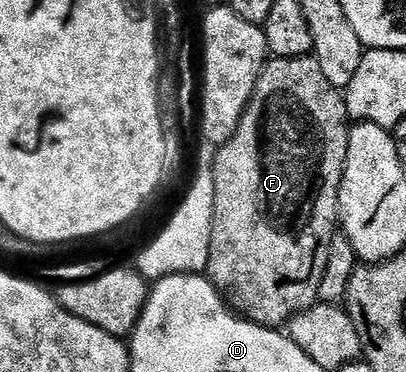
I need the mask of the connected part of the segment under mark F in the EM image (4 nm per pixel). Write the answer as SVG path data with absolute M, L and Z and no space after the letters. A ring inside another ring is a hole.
M314 55L310 56L297 56L295 58L271 58L268 59L266 66L263 68L263 73L259 75L259 81L257 82L257 86L255 87L255 92L252 94L250 98L250 102L247 103L246 110L244 110L241 118L241 122L238 124L237 130L234 132L233 138L229 140L229 142L220 145L216 151L217 154L215 156L214 162L211 162L211 169L214 174L214 220L213 226L211 227L210 232L210 246L209 246L209 262L207 263L206 276L208 280L215 285L216 288L219 289L220 293L224 296L224 299L227 301L228 305L238 314L243 316L244 319L248 319L253 321L255 324L265 325L267 327L279 328L283 325L286 325L292 318L294 318L298 313L303 312L304 310L312 307L317 301L319 297L319 288L321 284L321 278L324 277L325 265L328 262L329 258L329 248L332 246L332 240L337 234L339 228L339 206L340 200L319 200L319 212L315 212L315 220L311 220L311 216L307 216L307 212L303 212L303 208L299 208L299 206L303 206L303 198L307 196L307 190L309 190L309 152L313 154L313 112L325 112L327 116L327 120L325 120L325 128L337 128L339 130L339 124L341 122L349 122L349 117L347 114L347 101L345 99L344 93L340 91L340 89L334 88L329 82L329 78L325 78L325 74L321 74L321 66L315 61ZM295 220L311 220L311 232L299 232L299 224L295 224Z

